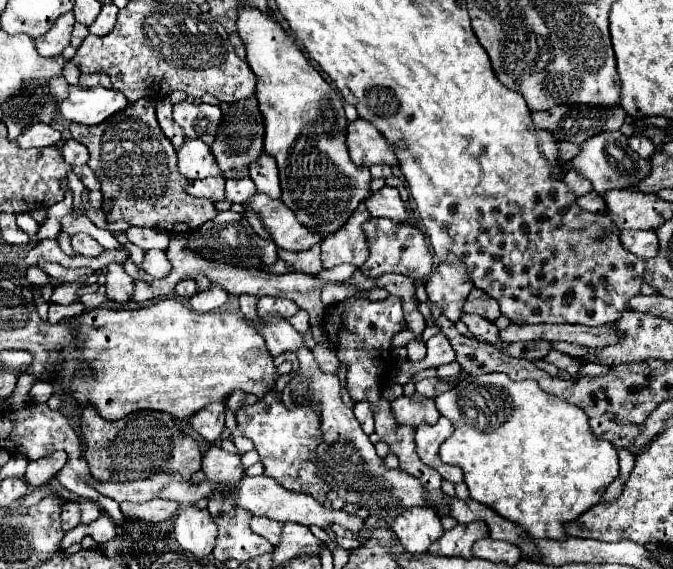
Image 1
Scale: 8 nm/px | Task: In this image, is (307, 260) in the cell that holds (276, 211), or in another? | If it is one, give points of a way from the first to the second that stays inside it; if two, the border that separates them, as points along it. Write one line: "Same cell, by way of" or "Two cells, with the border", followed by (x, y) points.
Two cells, with the border (279, 248), (286, 249), (287, 251), (301, 252), (308, 251), (309, 249), (311, 249), (311, 247), (319, 245)

